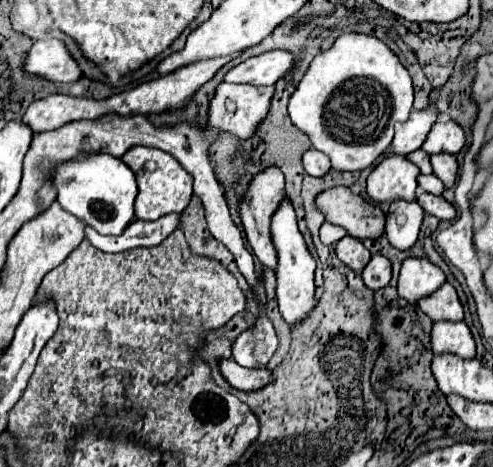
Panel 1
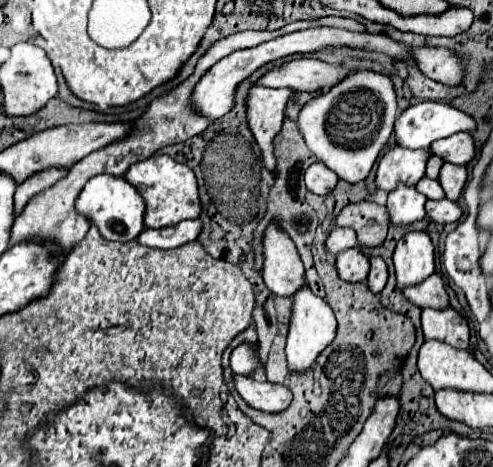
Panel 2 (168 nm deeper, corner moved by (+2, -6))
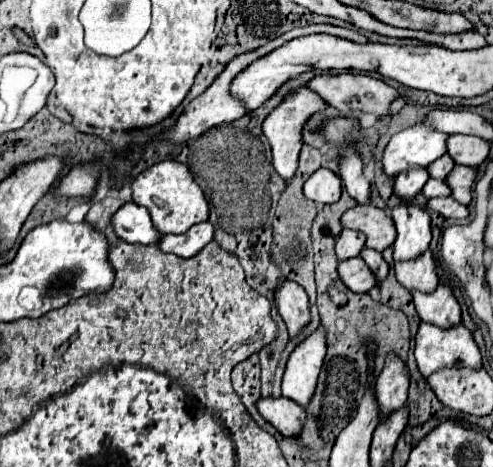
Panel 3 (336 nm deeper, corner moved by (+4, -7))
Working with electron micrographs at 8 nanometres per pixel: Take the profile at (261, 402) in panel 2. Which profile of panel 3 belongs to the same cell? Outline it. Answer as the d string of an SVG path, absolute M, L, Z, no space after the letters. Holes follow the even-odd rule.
M286 397L260 399L258 401L258 411L284 437L296 437L306 423L306 411Z

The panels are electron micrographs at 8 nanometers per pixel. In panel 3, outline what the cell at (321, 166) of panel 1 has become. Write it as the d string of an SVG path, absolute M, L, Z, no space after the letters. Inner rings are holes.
M318 169L306 183L304 183L304 195L318 203L318 205L328 205L336 203L340 199L342 183L340 177L328 169Z

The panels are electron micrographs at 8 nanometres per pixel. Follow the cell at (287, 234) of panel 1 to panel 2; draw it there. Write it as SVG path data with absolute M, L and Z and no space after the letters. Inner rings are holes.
M308 282L300 286L300 290L292 296L292 314L288 324L288 342L286 342L286 356L288 356L288 370L308 370L316 356L332 342L336 336L336 318L332 314L332 308L316 294L312 294Z

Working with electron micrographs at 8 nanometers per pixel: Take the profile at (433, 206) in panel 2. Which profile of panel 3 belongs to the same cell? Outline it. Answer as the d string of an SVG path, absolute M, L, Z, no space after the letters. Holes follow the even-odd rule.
M434 197L428 201L428 209L436 211L438 215L446 219L466 219L468 207L458 203L454 197Z

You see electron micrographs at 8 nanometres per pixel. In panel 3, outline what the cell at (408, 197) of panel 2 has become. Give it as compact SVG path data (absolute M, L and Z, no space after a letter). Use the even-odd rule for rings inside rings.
M414 167L410 171L404 171L396 177L396 183L394 183L394 191L402 197L402 199L412 199L418 191L422 191L424 183L430 179L430 173L426 167Z

